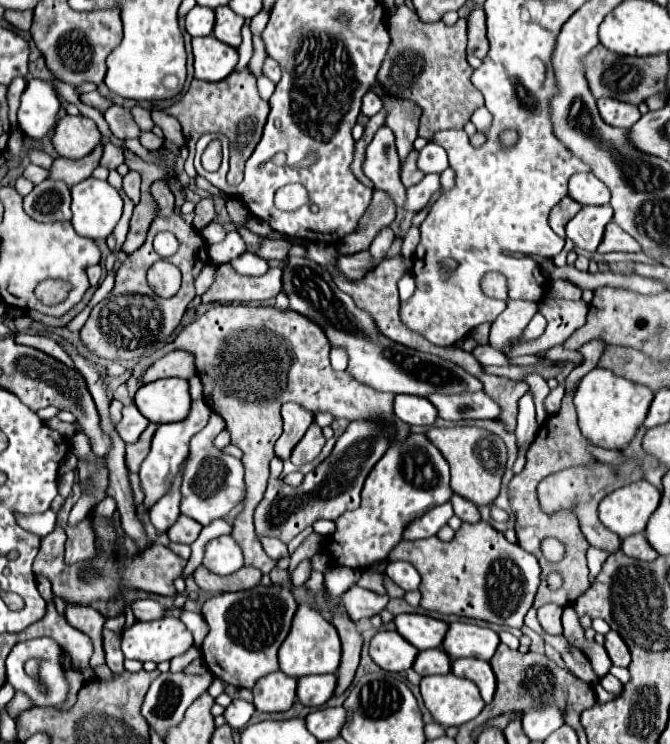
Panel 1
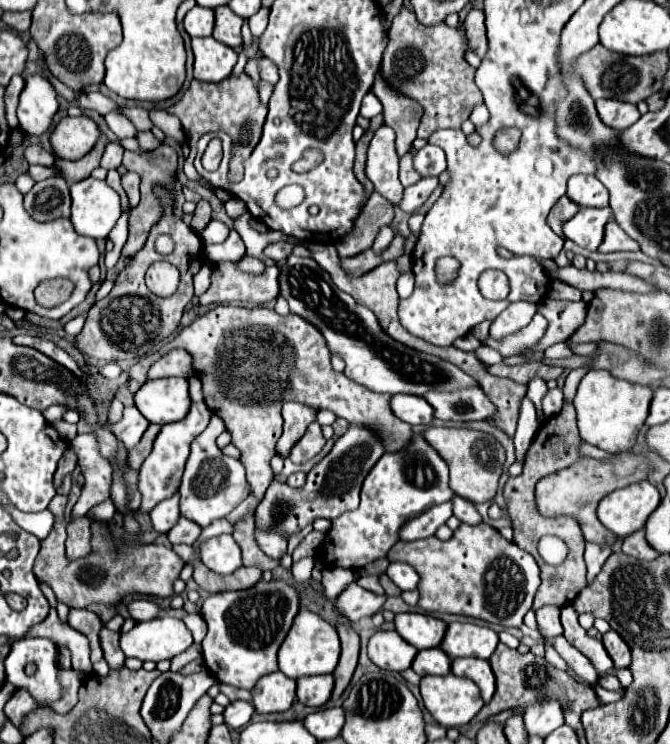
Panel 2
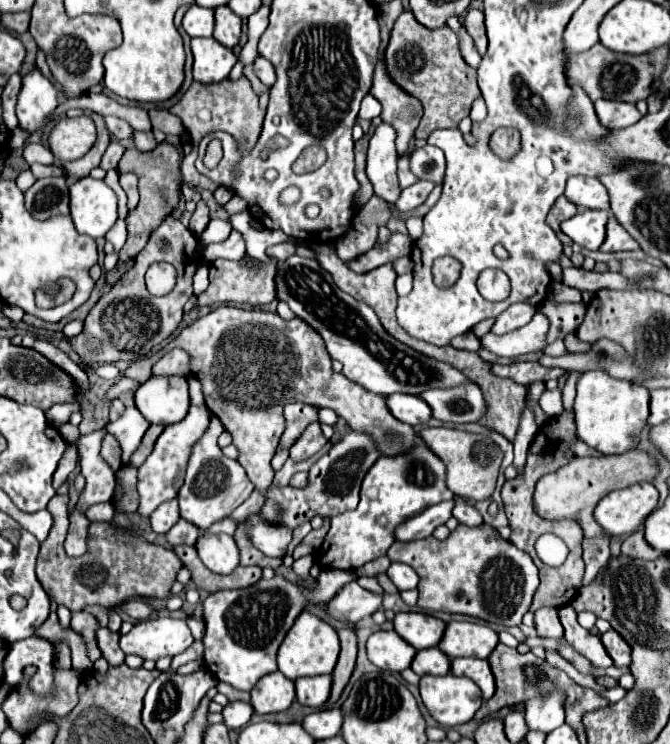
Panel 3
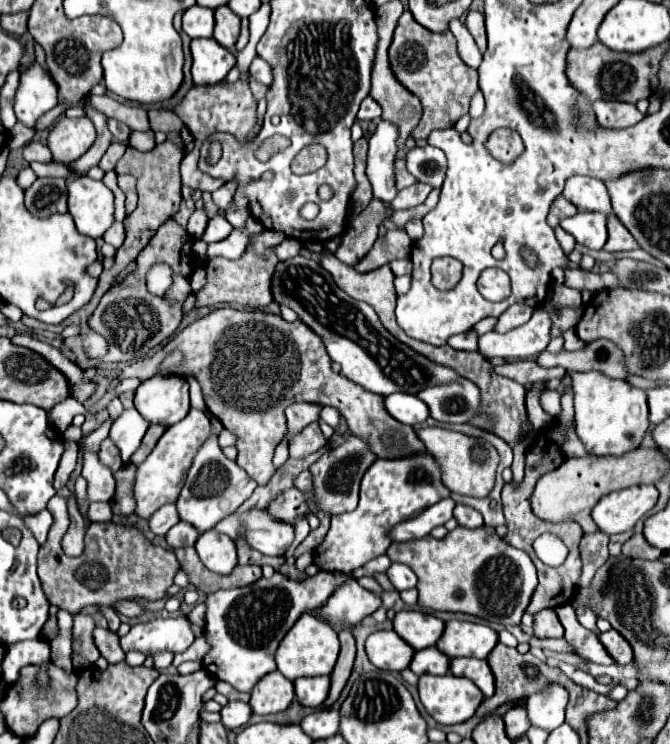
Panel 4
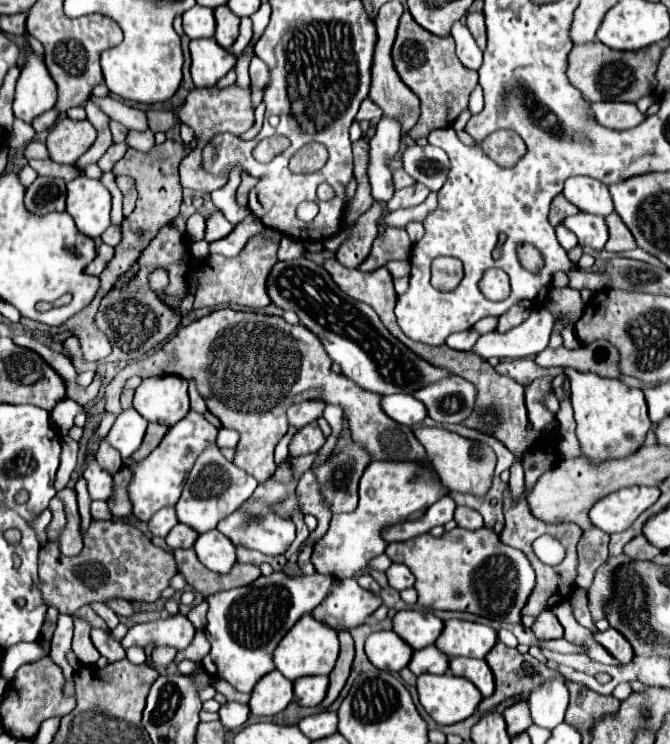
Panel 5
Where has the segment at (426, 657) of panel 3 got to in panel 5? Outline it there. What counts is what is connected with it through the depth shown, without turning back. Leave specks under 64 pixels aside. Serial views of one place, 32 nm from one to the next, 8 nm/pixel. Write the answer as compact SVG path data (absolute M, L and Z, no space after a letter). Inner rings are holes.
M428 646L428 648L414 650L408 668L416 676L420 676L424 672L428 672L428 674L446 674L448 672L448 662L450 662L448 656L444 656L436 646Z

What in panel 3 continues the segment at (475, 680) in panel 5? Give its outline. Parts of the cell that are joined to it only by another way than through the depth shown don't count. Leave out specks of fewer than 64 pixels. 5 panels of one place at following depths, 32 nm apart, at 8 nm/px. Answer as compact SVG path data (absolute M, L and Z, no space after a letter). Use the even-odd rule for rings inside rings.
M454 658L450 672L454 676L466 676L470 680L474 680L478 684L478 688L482 690L484 700L492 698L494 694L494 676L490 670L488 660L480 660L480 658Z

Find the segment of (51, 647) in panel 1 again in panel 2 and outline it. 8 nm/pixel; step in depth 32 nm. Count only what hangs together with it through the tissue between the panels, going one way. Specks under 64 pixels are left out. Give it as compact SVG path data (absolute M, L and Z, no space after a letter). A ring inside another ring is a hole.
M48 638L16 640L10 648L10 654L4 664L6 664L6 682L10 682L16 688L26 688L38 702L52 702L52 700L60 698L62 686L58 682L58 650L52 640L48 640ZM30 662L34 662L38 666L34 676L24 674L24 666Z

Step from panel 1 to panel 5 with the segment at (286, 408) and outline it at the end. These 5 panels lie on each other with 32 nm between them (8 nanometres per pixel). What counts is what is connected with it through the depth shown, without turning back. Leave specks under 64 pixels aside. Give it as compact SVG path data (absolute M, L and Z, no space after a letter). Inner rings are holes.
M304 400L300 404L292 404L288 408L288 420L292 426L296 426L300 430L302 426L320 418L324 412L324 406L326 406L324 400Z

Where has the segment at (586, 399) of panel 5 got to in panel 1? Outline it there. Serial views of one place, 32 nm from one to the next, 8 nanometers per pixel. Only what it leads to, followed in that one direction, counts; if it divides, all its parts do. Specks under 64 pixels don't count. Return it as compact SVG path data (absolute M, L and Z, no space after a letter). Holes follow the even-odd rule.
M604 368L590 370L580 380L574 396L574 406L578 410L578 426L582 430L582 436L586 436L586 440L590 440L594 446L623 451L636 436L638 428L642 426L652 398L654 392L648 386L620 378Z

